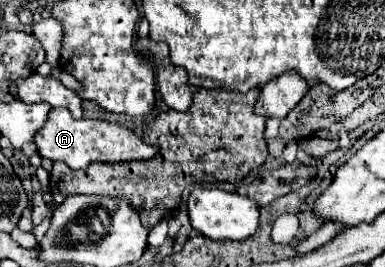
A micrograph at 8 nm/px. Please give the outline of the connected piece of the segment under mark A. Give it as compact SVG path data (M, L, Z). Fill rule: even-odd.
M52 109L48 115L48 125L36 133L36 147L42 157L52 161L64 161L72 169L84 169L88 163L118 163L118 161L134 161L134 159L150 159L158 153L156 145L144 143L130 129L98 119L80 119L76 121L68 109Z

